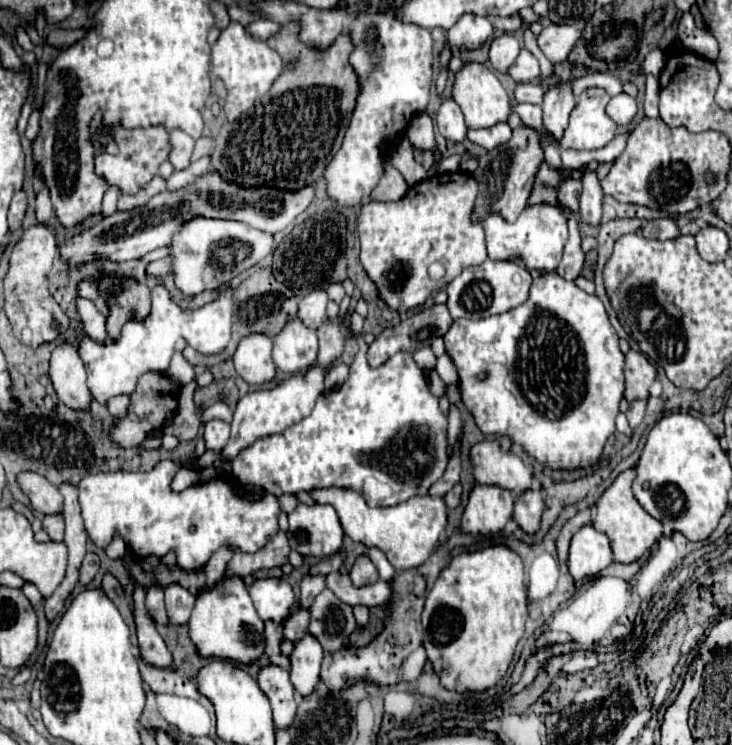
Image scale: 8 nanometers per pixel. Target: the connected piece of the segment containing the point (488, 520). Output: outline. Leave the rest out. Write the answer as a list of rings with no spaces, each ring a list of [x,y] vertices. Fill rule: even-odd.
[[[475,484],[461,518],[461,530],[469,534],[495,534],[513,516],[515,496],[497,484]]]

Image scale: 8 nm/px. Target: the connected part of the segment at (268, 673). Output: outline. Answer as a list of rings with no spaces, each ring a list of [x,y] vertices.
[[[275,664],[263,666],[257,674],[257,682],[271,702],[275,726],[287,728],[293,722],[293,716],[297,710],[297,696],[289,680],[289,670]]]

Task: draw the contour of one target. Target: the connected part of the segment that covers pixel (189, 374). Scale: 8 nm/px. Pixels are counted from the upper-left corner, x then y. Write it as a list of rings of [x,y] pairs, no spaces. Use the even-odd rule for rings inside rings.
[[[175,352],[173,358],[171,358],[171,366],[167,370],[167,376],[171,380],[175,380],[179,386],[185,386],[189,380],[195,378],[195,370],[193,366],[183,358],[181,352]]]

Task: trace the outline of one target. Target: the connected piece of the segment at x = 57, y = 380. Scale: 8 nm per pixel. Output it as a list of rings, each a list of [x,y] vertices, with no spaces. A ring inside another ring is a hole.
[[[61,342],[51,354],[49,376],[55,392],[69,408],[89,408],[91,392],[85,382],[85,364],[79,358],[79,350],[71,342]]]

